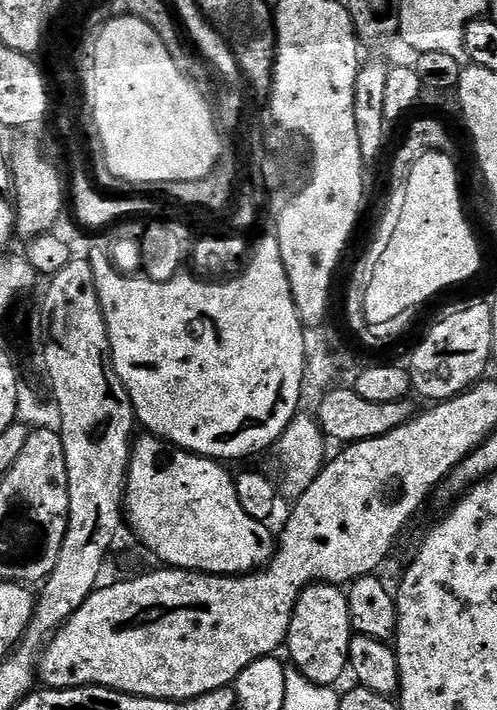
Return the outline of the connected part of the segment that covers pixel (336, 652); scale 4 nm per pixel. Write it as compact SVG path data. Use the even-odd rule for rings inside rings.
M312 584L304 588L295 604L285 649L293 662L291 665L308 681L333 687L347 673L353 635L347 593L337 585Z

